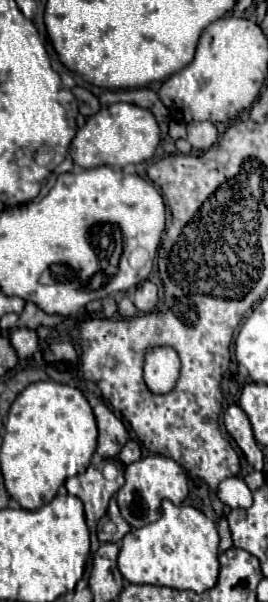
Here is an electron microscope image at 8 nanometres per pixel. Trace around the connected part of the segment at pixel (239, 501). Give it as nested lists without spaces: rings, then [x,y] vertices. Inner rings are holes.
[[[224,479],[222,487],[218,487],[218,497],[222,503],[230,505],[232,509],[246,509],[252,505],[252,491],[242,479]]]

